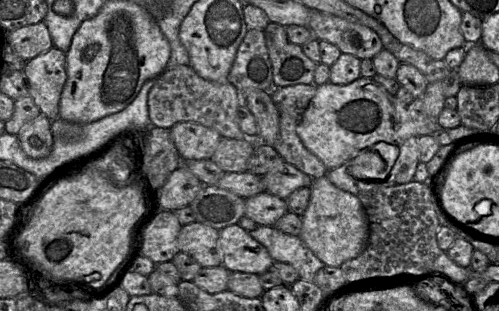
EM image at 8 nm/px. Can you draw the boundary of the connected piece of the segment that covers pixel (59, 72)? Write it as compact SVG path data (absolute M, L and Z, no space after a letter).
M53 46L28 60L24 74L29 84L29 95L50 120L59 117L59 102L67 80L66 53Z

